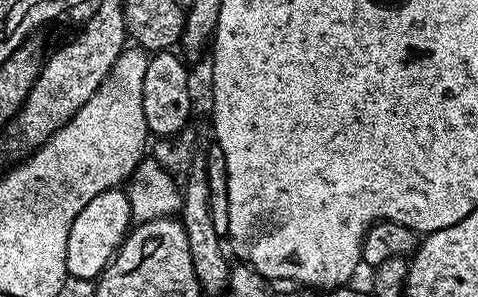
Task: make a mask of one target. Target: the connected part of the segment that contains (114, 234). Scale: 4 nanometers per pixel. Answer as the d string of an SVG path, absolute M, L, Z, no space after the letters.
M112 188L98 193L89 202L70 227L70 236L67 237L66 263L69 276L82 281L97 280L105 268L111 263L113 256L127 238L131 228L132 203L123 188Z

